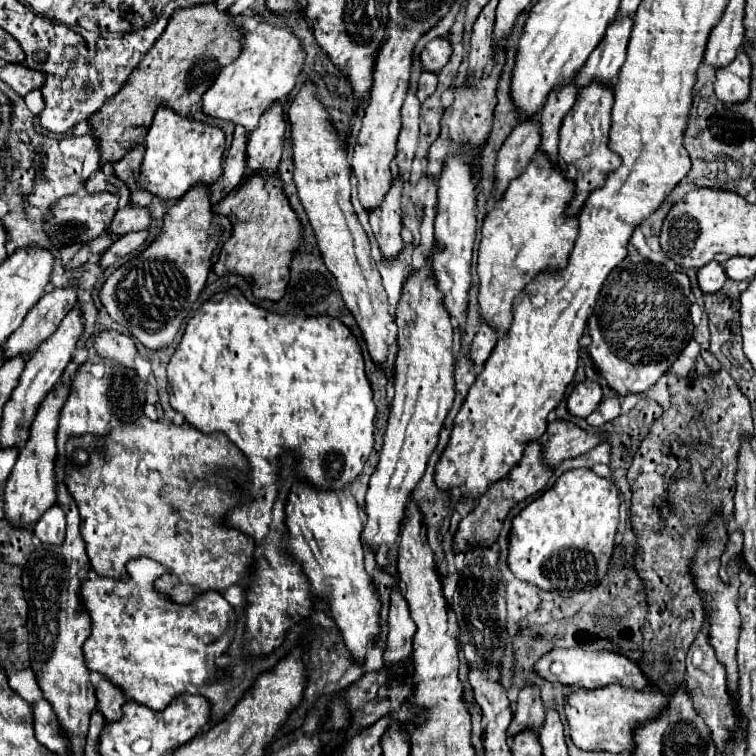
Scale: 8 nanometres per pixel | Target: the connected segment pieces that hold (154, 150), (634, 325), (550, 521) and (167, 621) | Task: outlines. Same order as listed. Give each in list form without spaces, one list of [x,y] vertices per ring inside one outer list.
[[[161,106],[155,112],[153,124],[145,138],[145,158],[141,164],[139,184],[159,198],[165,200],[179,198],[197,182],[213,184],[221,176],[223,152],[225,152],[223,128],[187,116],[179,116],[175,110]]]
[[[629,246],[629,256],[605,280],[599,300],[593,308],[593,316],[589,318],[589,334],[593,340],[589,344],[589,354],[595,366],[599,368],[601,376],[607,380],[611,388],[617,390],[619,396],[649,390],[661,378],[661,374],[677,360],[681,350],[691,340],[693,332],[689,310],[691,310],[689,276],[683,272],[671,272],[663,264],[655,264],[643,258],[641,254],[635,252],[633,246]]]
[[[589,468],[567,470],[553,488],[527,504],[515,518],[509,534],[509,568],[519,580],[527,580],[549,592],[581,592],[595,588],[607,574],[619,526],[619,490],[611,480],[599,478]]]
[[[137,558],[135,574],[131,574],[129,578],[123,580],[97,578],[83,582],[81,598],[85,610],[91,616],[91,636],[83,644],[83,654],[89,670],[97,670],[113,682],[111,684],[109,680],[101,680],[95,688],[99,700],[97,708],[109,722],[121,720],[127,696],[139,704],[147,704],[153,710],[163,710],[167,708],[167,704],[171,704],[171,700],[175,700],[175,696],[185,694],[191,688],[191,684],[199,688],[199,684],[207,684],[207,680],[219,680],[223,674],[223,670],[215,664],[215,660],[221,654],[225,654],[233,642],[235,636],[233,606],[219,592],[203,592],[203,596],[199,596],[191,604],[171,602],[153,584],[159,572],[163,572],[163,566],[159,562],[151,558]]]

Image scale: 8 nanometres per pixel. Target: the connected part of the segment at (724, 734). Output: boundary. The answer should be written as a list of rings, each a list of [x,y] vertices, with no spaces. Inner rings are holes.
[[[709,622],[703,624],[703,628],[699,630],[695,642],[691,644],[689,652],[687,652],[687,672],[685,672],[685,682],[689,686],[689,694],[693,700],[695,710],[699,712],[699,716],[703,716],[707,728],[711,730],[711,740],[717,744],[717,748],[725,748],[733,736],[735,730],[735,710],[733,710],[733,702],[729,696],[729,688],[727,688],[727,672],[723,668],[723,664],[717,660],[715,650],[709,644]]]

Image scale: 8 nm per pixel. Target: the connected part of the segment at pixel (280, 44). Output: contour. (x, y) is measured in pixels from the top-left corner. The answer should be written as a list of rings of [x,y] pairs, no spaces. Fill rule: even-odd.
[[[261,22],[253,32],[245,34],[239,58],[225,66],[215,78],[213,86],[203,94],[203,112],[213,118],[223,118],[233,124],[245,126],[253,132],[259,124],[261,114],[275,102],[285,98],[293,88],[295,80],[305,64],[305,50],[299,38],[287,26],[271,26]]]

